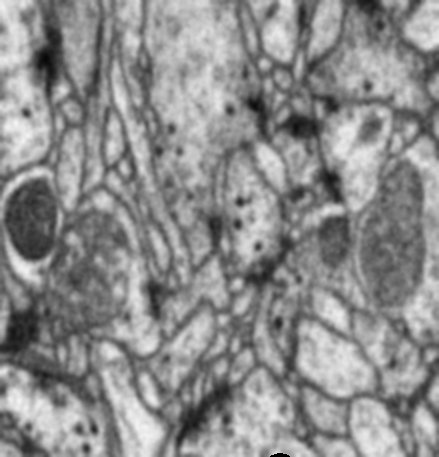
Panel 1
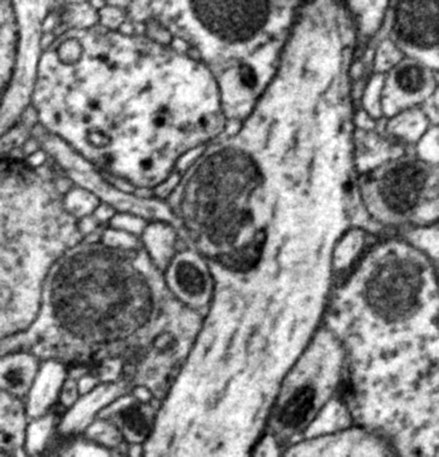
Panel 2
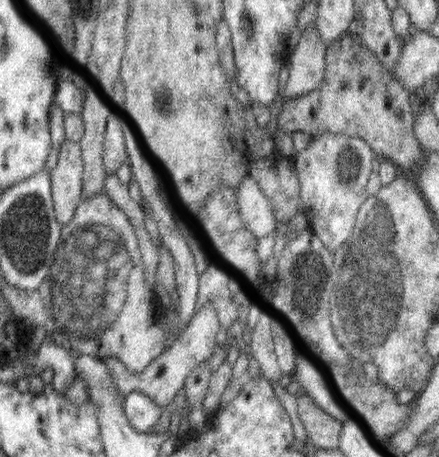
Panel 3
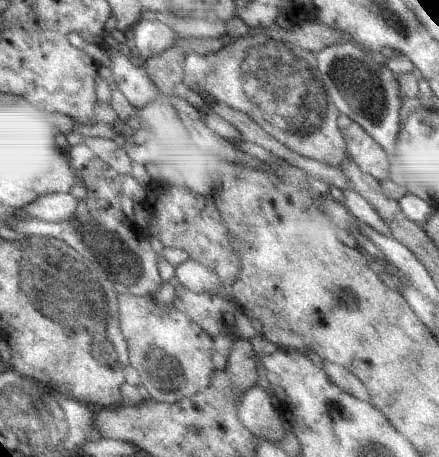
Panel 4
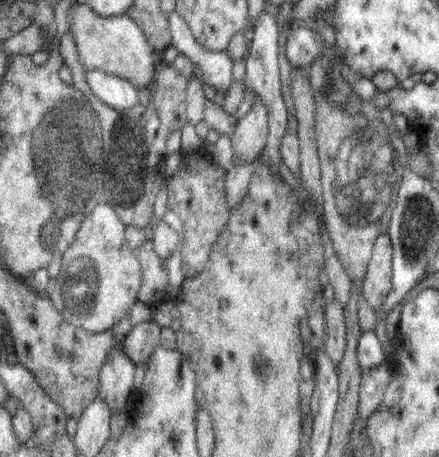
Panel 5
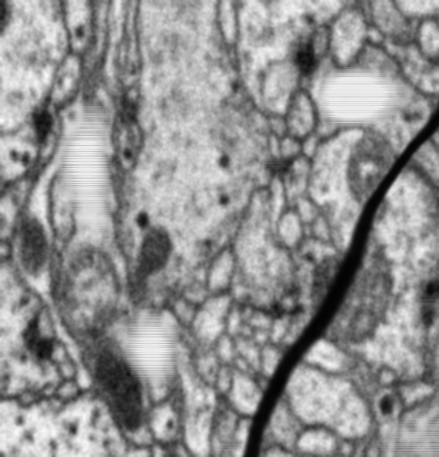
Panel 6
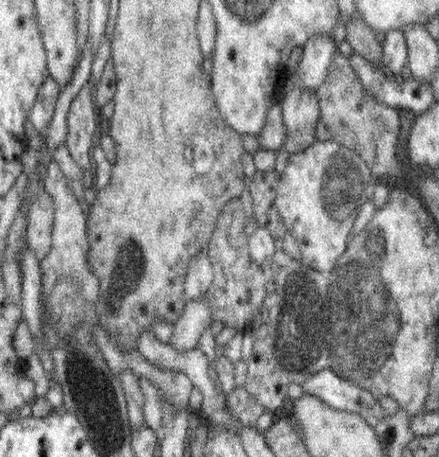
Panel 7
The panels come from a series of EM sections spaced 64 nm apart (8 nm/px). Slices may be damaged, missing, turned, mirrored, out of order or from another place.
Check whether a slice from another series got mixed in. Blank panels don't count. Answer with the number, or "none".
2

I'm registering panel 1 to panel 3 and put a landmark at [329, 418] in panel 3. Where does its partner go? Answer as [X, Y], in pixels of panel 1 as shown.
[333, 404]

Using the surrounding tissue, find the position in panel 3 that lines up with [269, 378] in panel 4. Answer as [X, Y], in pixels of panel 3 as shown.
[275, 92]

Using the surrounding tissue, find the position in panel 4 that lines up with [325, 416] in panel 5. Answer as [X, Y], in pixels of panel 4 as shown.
[427, 286]

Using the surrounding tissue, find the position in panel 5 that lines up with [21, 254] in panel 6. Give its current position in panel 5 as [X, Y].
[428, 219]

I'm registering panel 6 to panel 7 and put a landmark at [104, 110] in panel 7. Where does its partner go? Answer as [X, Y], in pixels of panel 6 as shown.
[126, 92]

